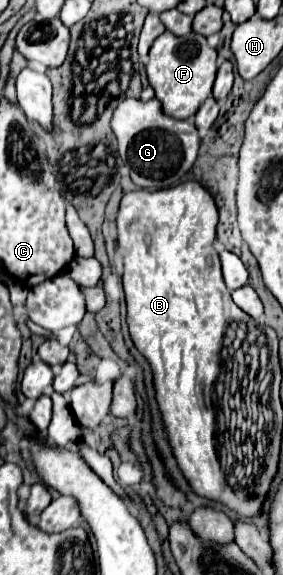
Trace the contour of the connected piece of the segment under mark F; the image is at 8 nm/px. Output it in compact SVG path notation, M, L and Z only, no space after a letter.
M168 30L154 40L150 48L150 62L146 66L156 98L162 102L164 112L174 118L192 118L198 112L200 104L212 94L216 70L216 50L208 46L202 34L190 32L188 36L174 36Z

